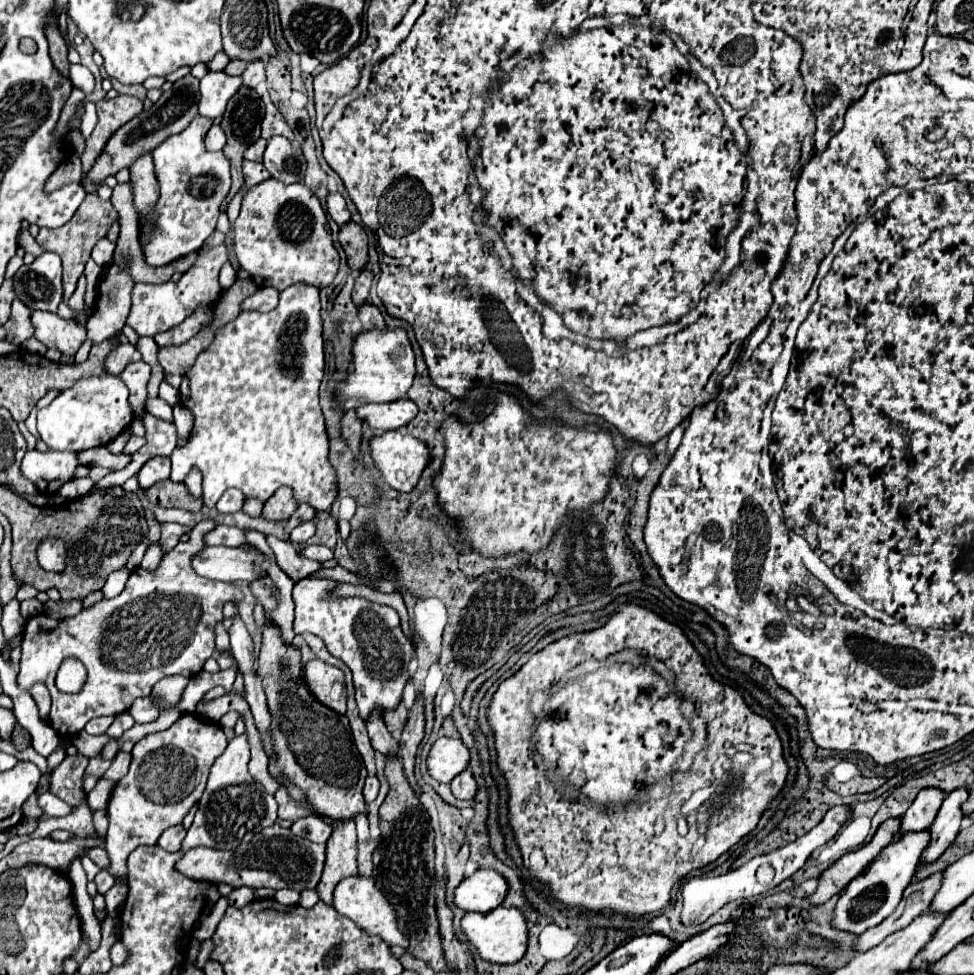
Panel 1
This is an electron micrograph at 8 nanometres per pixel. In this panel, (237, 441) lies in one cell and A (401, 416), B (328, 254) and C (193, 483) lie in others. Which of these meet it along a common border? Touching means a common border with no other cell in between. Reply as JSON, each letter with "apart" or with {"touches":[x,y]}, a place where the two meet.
{"A":"apart","B":{"touches":[300,283]},"C":{"touches":[201,476]}}

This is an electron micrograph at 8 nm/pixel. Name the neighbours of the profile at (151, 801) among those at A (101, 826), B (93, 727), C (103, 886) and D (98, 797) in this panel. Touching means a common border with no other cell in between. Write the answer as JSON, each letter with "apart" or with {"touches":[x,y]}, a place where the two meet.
{"A":{"touches":[108,822]},"B":"apart","C":{"touches":[111,876]},"D":{"touches":[110,795]}}

